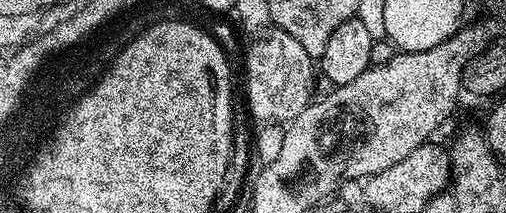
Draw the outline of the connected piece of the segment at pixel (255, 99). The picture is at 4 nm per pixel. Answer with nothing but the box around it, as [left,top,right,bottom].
[244,29,314,124]

